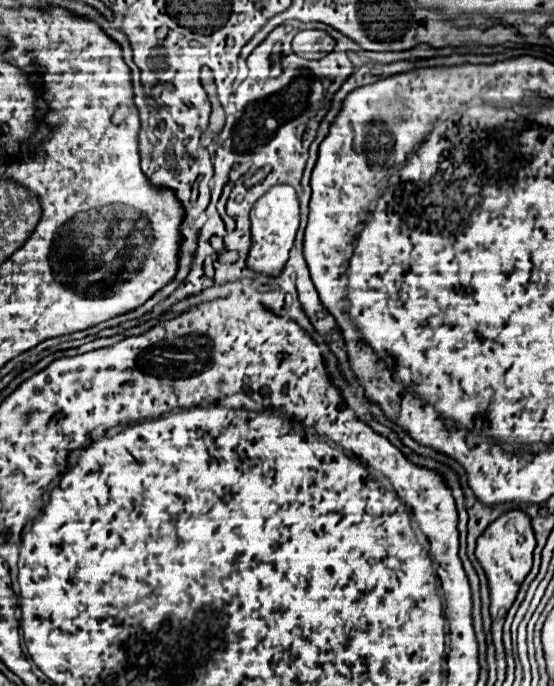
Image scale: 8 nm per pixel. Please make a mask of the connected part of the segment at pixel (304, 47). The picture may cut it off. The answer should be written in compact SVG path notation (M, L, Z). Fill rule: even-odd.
M303 30L293 38L295 54L329 54L335 48L335 40L323 30Z

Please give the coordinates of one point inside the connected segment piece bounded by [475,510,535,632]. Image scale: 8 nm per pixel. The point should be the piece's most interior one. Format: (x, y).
(505, 550)

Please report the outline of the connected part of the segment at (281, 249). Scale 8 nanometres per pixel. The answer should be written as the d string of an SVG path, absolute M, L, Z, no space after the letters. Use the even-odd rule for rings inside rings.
M277 184L269 192L265 192L251 210L251 234L253 234L253 246L247 258L247 266L255 272L263 274L279 274L285 268L285 262L289 258L289 250L295 242L295 234L299 228L299 198L293 186L289 184Z

